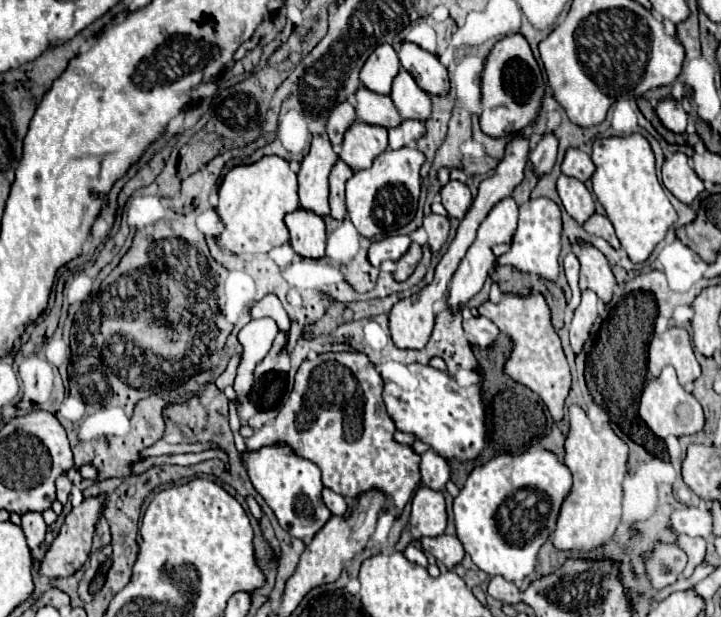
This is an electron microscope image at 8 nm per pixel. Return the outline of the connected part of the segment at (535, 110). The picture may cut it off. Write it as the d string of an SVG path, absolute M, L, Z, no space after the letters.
M521 34L505 36L489 50L481 74L481 96L483 114L479 118L479 124L481 130L491 138L517 134L539 118L539 110L545 98L545 82L529 44Z

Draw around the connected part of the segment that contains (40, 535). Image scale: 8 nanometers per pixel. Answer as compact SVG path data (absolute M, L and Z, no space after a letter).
M23 514L21 516L21 528L25 532L29 548L37 548L43 544L47 534L47 524L41 514Z

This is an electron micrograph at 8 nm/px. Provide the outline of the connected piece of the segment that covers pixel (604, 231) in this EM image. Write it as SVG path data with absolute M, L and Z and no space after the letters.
M593 214L593 216L583 224L583 228L585 228L589 234L601 236L601 238L605 238L605 240L611 240L611 236L615 234L613 224L609 222L609 218L607 218L607 216L601 216L601 214Z

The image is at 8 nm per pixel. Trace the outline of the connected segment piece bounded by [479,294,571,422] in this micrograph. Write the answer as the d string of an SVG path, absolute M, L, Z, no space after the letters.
M503 294L503 300L499 304L481 304L479 314L493 320L501 334L509 334L513 338L513 354L505 366L505 374L537 392L547 404L553 420L561 422L563 404L571 386L571 372L561 348L561 340L551 326L551 312L545 304L545 298L541 294L529 294L527 298L521 298L517 294Z

